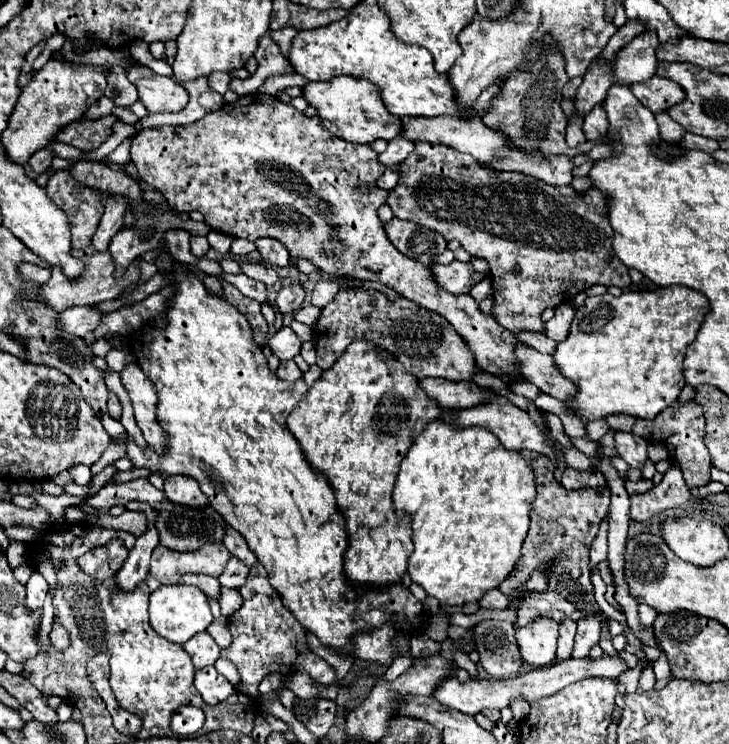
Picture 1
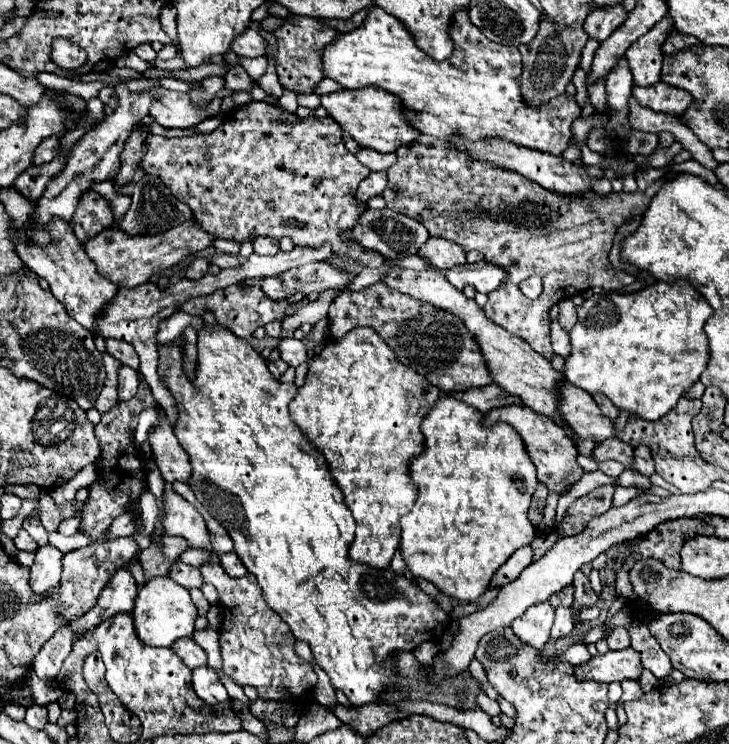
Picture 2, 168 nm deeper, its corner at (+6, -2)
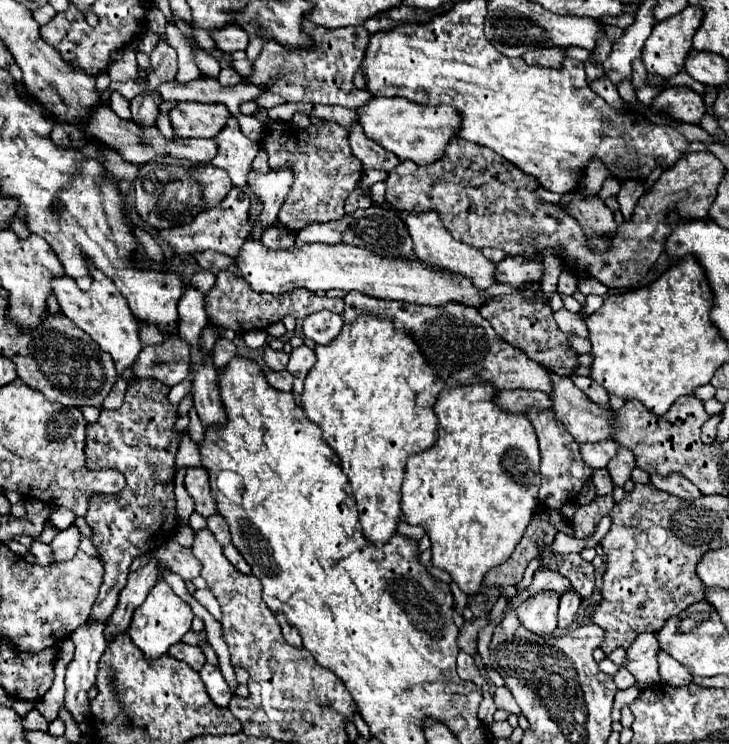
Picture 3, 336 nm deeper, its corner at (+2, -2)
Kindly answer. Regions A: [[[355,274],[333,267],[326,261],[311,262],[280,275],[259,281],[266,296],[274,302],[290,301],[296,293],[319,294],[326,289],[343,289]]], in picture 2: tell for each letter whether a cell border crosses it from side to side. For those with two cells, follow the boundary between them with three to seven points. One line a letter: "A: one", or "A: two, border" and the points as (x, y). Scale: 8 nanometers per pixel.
A: one

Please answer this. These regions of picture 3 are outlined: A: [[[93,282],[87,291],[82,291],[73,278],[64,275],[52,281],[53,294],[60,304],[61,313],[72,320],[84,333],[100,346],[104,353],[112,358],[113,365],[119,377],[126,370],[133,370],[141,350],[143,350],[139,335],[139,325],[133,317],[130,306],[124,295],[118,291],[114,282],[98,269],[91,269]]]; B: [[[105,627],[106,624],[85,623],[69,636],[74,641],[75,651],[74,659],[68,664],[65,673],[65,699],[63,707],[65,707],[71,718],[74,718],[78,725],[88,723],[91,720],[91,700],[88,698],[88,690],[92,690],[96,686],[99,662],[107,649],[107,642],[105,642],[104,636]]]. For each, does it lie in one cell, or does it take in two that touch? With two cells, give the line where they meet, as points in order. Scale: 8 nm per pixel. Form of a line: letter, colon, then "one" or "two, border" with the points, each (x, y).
A: one
B: one

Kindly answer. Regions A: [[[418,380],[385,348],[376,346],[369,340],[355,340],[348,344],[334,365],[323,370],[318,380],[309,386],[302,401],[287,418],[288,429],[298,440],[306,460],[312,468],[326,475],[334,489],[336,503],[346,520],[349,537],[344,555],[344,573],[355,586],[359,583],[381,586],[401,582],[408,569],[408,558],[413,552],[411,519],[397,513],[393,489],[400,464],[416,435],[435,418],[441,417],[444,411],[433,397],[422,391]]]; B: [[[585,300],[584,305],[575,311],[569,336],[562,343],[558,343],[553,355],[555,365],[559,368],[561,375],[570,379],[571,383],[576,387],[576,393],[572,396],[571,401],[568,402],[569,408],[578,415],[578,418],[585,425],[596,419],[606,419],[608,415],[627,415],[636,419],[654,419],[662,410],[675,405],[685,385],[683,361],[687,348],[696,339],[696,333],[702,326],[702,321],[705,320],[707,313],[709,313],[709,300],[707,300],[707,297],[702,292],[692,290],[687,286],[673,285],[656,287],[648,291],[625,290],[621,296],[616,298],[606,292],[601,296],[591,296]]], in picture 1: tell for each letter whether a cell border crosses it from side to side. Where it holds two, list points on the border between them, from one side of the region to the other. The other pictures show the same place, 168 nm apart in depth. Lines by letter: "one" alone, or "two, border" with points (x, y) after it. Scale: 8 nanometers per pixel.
A: one
B: one

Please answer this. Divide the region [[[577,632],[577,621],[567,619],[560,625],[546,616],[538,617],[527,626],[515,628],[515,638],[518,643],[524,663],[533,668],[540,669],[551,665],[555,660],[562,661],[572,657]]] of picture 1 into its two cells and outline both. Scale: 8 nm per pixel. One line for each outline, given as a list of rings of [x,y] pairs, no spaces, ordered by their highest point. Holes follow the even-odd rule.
[[[536,616],[527,626],[515,628],[515,638],[524,663],[540,669],[555,662],[558,633],[557,622],[546,616]]]
[[[563,620],[559,625],[556,651],[557,661],[567,660],[570,659],[570,657],[572,657],[576,632],[577,621],[575,620]]]

